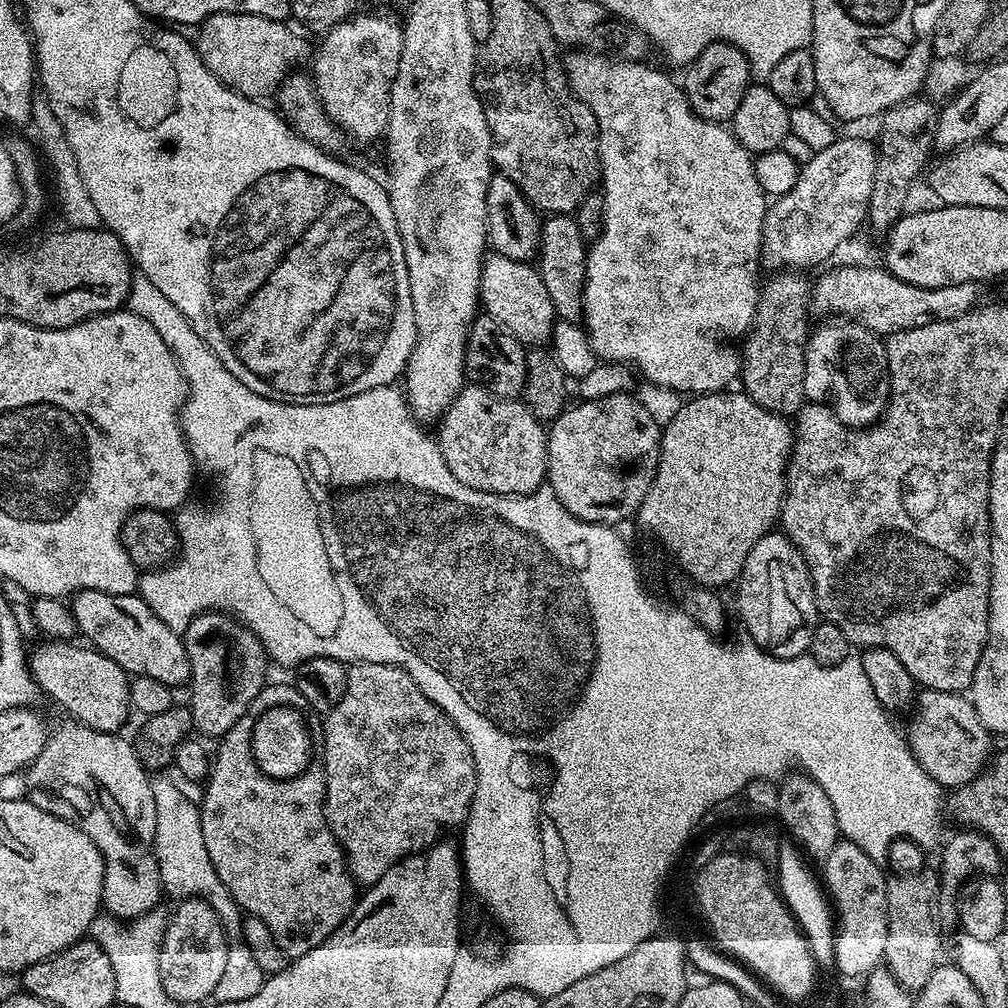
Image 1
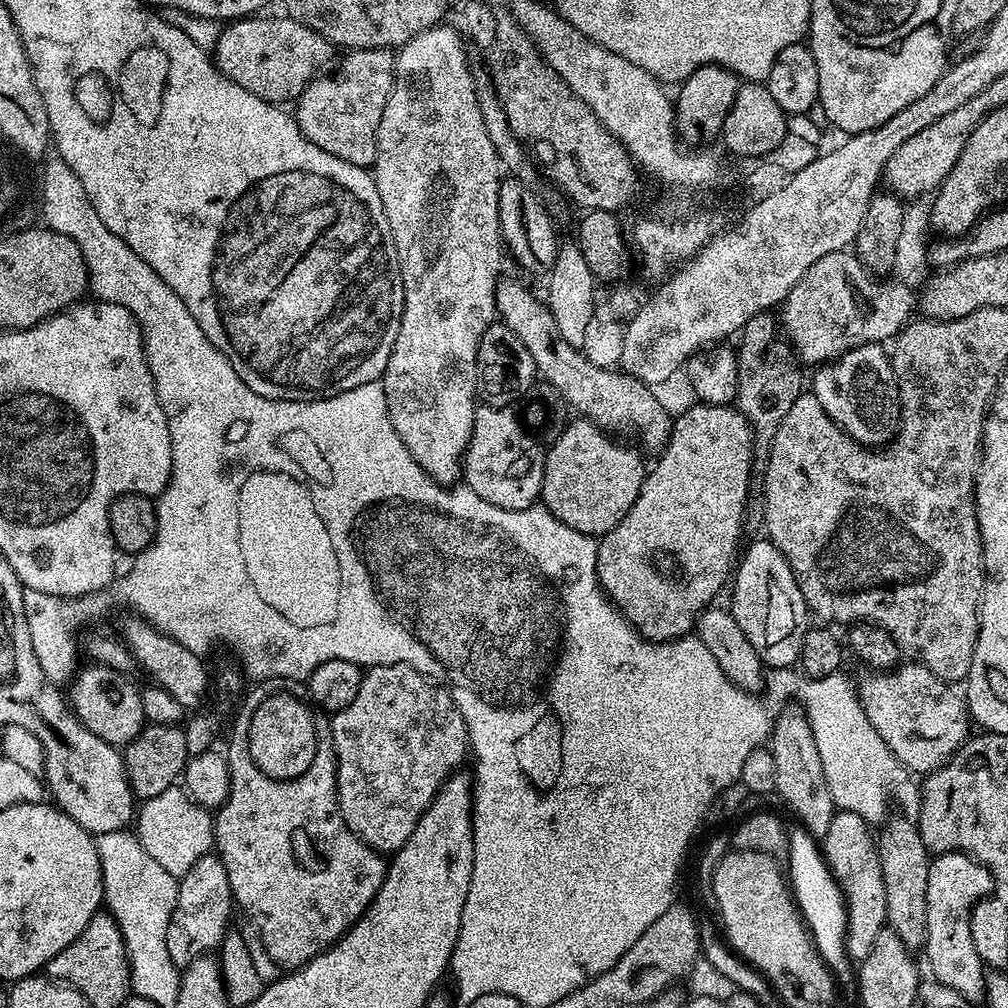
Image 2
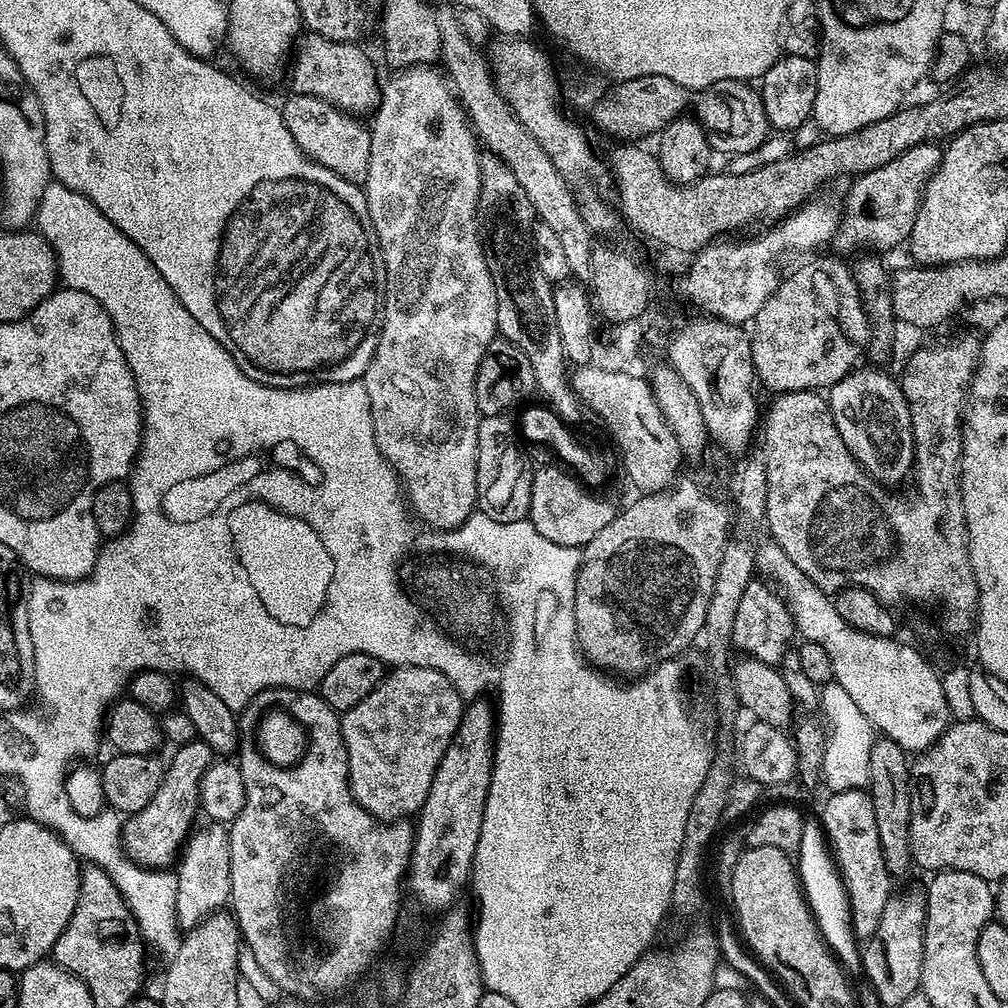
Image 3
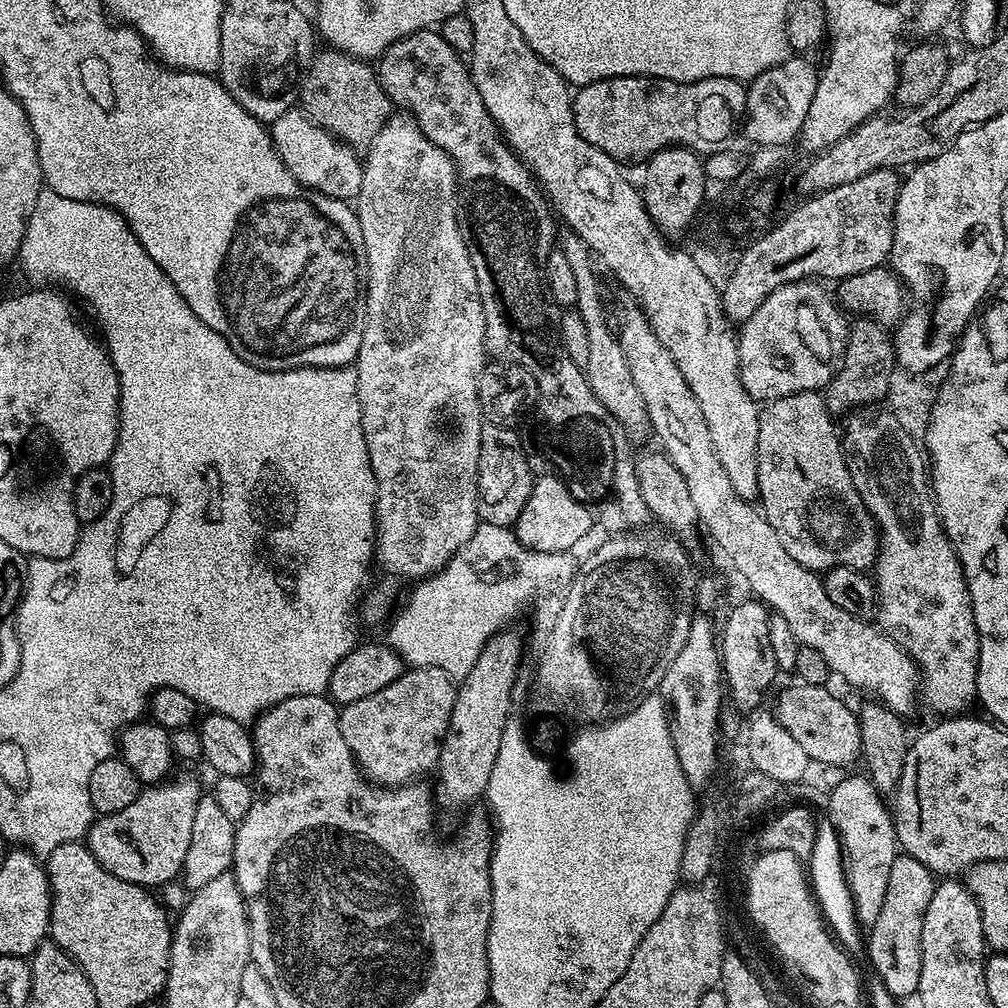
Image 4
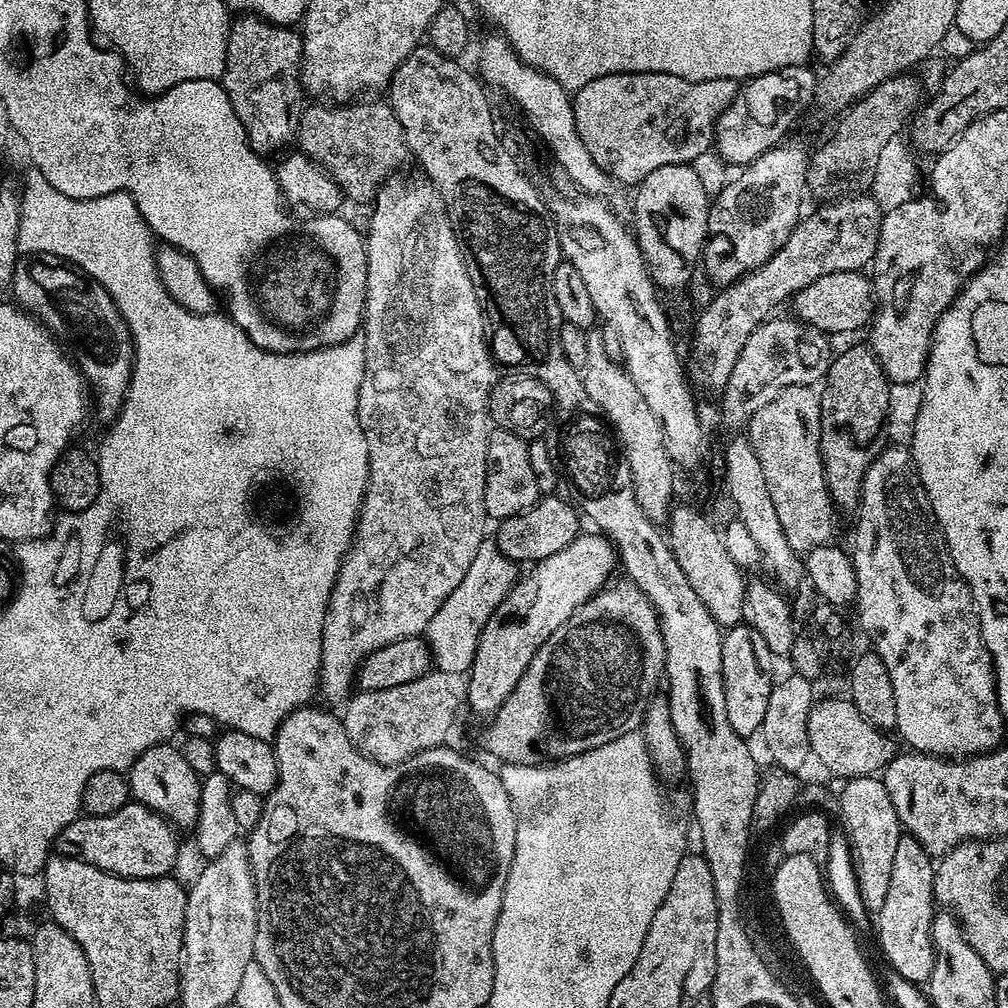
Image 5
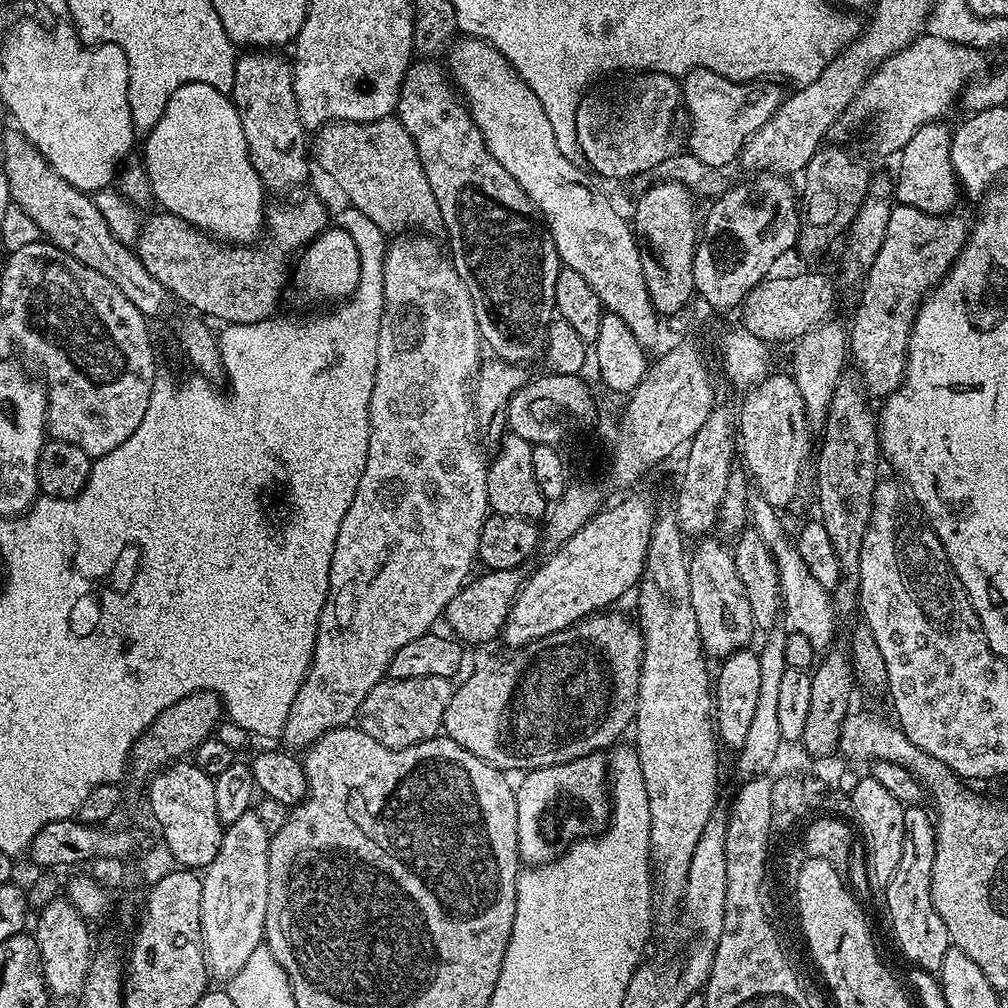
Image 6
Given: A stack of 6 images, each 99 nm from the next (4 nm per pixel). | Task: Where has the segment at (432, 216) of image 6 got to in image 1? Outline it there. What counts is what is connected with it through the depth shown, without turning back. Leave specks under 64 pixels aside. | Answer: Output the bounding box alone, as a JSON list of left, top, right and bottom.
[194,14,310,101]

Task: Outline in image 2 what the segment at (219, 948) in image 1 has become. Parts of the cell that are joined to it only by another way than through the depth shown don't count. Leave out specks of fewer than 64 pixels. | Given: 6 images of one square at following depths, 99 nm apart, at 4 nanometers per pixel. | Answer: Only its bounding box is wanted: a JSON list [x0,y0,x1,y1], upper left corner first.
[166,854,234,970]

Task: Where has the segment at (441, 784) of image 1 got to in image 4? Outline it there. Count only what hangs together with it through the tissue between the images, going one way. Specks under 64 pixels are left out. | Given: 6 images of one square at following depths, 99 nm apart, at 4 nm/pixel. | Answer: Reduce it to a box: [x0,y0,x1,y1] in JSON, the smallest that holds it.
[340,668,458,786]

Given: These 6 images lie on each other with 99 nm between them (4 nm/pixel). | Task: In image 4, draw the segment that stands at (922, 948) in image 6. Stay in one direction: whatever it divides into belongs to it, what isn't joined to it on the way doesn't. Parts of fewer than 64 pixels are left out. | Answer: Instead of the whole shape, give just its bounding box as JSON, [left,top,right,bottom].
[866,854,937,998]

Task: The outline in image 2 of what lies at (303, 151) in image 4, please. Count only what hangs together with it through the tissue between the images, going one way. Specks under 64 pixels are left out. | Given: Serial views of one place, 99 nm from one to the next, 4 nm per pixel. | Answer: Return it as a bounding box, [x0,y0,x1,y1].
[294,48,394,169]

